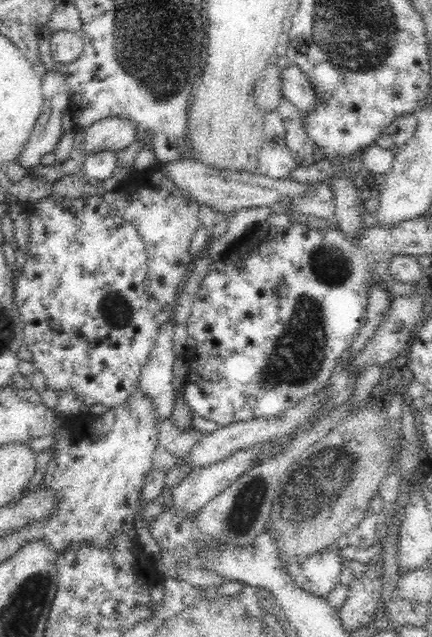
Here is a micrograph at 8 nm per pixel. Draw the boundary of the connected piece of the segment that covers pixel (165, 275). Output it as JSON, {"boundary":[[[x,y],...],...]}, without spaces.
{"boundary":[[[159,163],[147,171],[128,175],[114,191],[106,191],[103,199],[123,220],[132,224],[144,242],[148,258],[146,293],[162,305],[162,310],[173,312],[180,288],[187,281],[192,238],[202,225],[198,214],[199,202],[188,192],[178,188],[159,168]]]}

